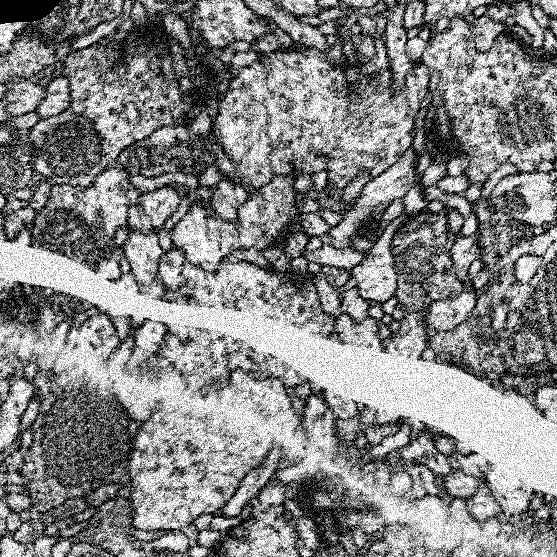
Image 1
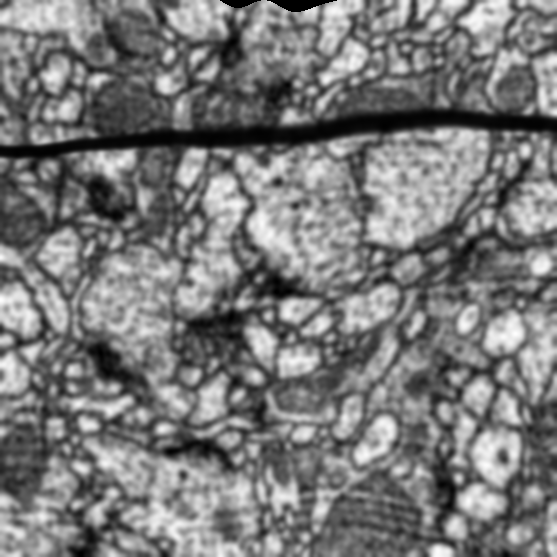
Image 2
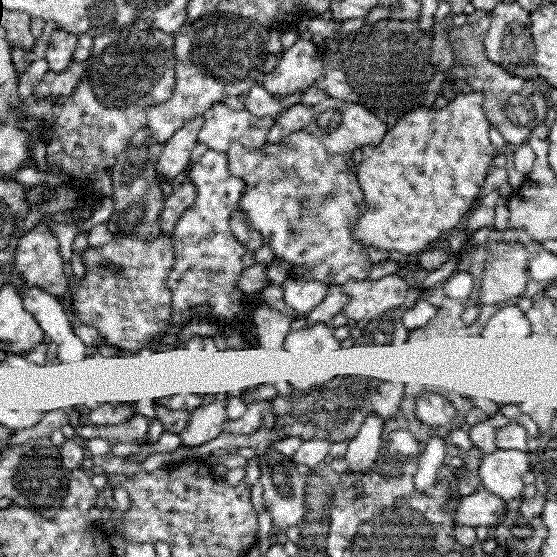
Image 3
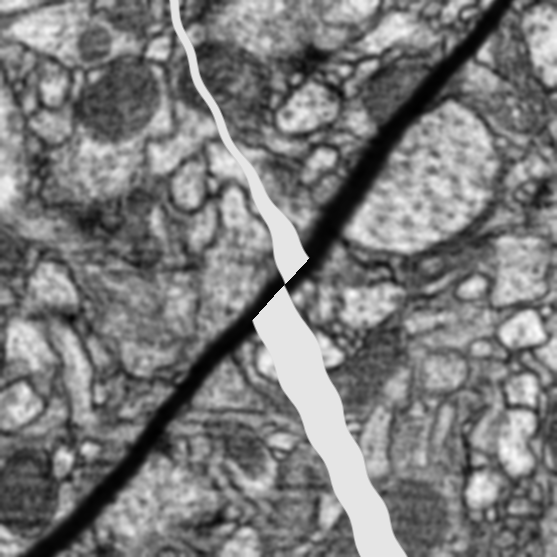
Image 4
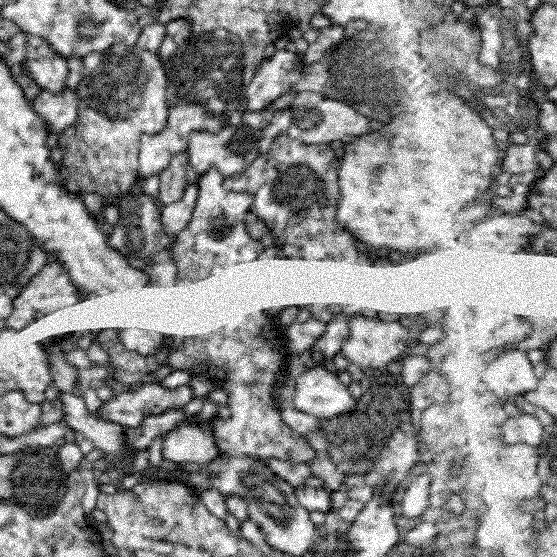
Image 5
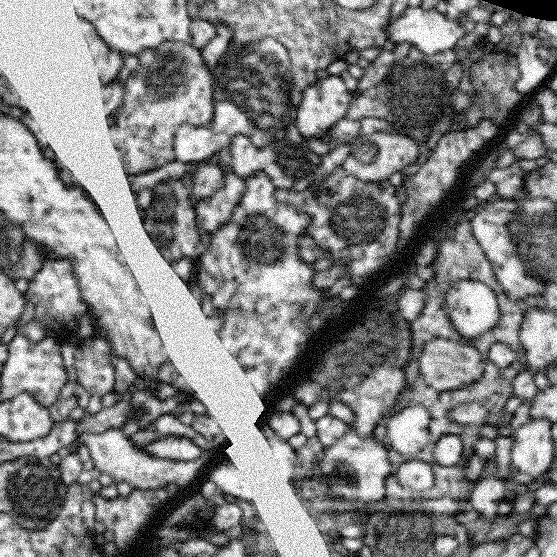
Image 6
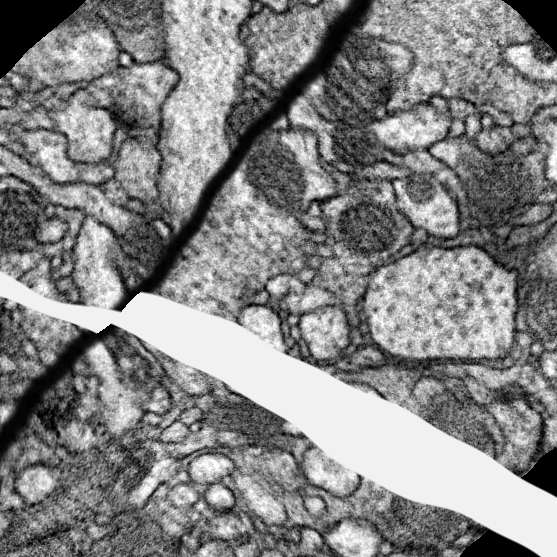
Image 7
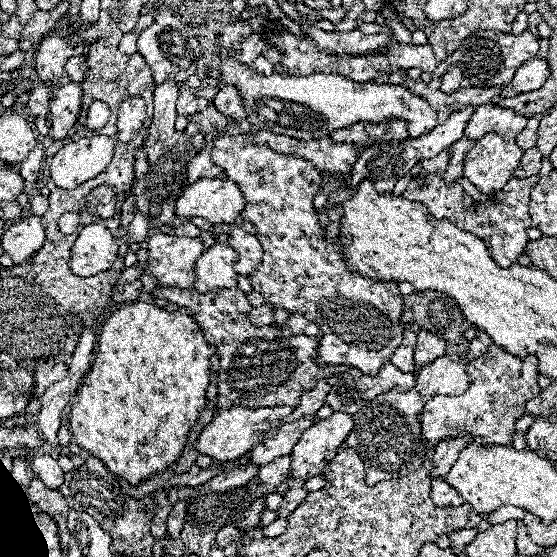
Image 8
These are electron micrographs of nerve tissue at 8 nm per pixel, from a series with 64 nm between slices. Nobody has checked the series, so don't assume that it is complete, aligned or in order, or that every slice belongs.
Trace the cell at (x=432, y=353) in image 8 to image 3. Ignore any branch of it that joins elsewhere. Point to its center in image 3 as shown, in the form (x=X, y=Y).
(x=174, y=160)

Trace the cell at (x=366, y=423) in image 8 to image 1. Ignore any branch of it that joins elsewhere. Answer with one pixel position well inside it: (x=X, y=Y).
(x=72, y=243)

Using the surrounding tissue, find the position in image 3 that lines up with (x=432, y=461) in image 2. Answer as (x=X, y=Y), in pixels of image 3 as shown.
(x=445, y=478)

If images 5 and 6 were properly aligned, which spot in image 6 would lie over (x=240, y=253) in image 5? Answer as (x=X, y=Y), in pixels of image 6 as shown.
(x=281, y=278)

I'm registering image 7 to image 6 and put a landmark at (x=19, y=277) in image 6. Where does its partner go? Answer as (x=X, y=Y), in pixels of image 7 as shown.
(x=128, y=53)

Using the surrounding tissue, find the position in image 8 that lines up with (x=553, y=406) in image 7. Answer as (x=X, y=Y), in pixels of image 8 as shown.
(x=5, y=436)

